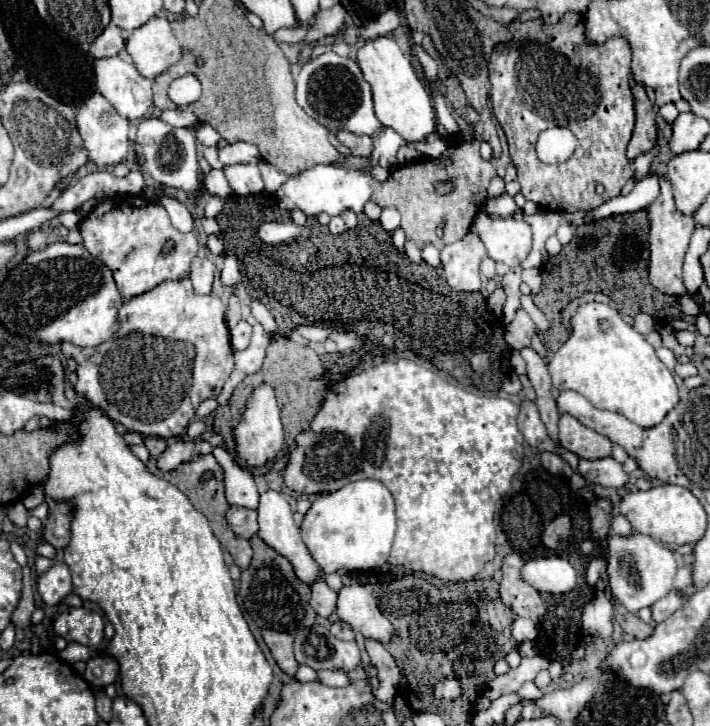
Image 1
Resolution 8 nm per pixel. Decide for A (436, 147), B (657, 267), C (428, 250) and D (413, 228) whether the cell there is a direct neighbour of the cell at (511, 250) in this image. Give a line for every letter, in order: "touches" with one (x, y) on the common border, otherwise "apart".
A: apart
B: apart
C: apart
D: touches (472, 220)

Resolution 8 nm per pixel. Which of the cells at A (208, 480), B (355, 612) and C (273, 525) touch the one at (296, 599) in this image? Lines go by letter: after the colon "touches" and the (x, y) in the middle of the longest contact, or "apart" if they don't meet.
A: touches (251, 556)
B: apart
C: touches (285, 557)

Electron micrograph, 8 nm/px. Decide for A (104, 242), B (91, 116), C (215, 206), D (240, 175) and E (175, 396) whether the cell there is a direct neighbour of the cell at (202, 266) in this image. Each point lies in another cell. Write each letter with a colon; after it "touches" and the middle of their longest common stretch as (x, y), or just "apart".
A: touches (191, 264)
B: apart
C: apart
D: apart
E: touches (192, 285)

